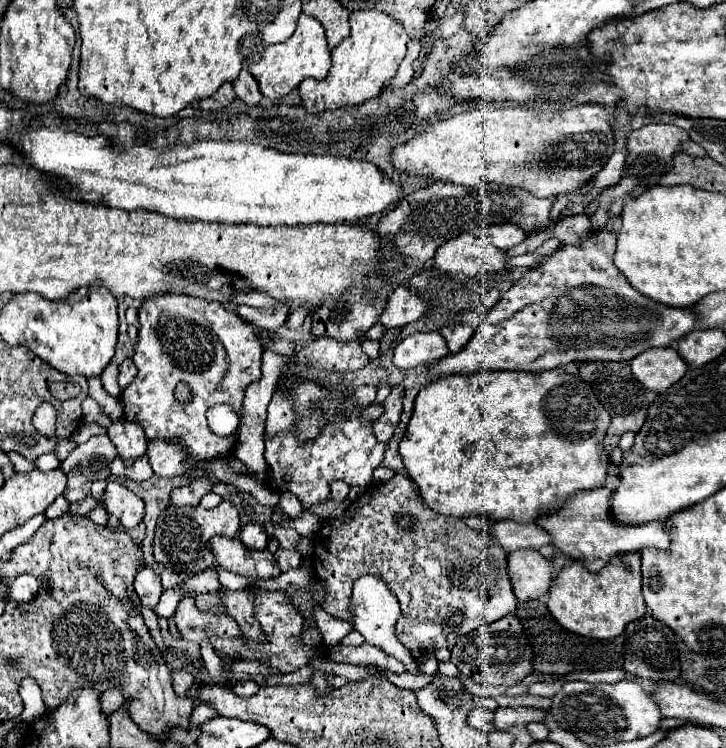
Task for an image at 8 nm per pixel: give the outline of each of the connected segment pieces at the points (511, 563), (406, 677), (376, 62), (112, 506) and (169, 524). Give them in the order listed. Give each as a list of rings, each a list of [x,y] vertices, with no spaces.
[[[519,549],[507,557],[507,573],[517,601],[539,599],[553,581],[551,561],[535,549]]]
[[[389,670],[383,671],[385,672],[385,676],[388,681],[398,687],[411,689],[413,691],[419,690],[421,687],[427,685],[427,683],[431,681],[431,677],[433,677],[432,675],[428,674],[415,675],[409,672],[405,672],[403,674],[395,674]]]
[[[375,9],[355,11],[351,13],[349,23],[351,37],[345,37],[345,41],[337,45],[335,51],[331,51],[331,69],[327,79],[305,79],[299,85],[301,105],[313,115],[327,109],[343,109],[375,99],[395,77],[397,67],[405,57],[405,45],[409,37],[405,29],[399,23],[395,23],[389,15],[379,13]]]
[[[111,481],[107,485],[105,507],[111,515],[115,515],[121,521],[121,527],[125,531],[135,529],[143,521],[143,515],[145,515],[143,501],[117,481]]]
[[[223,501],[213,509],[203,509],[201,505],[197,505],[197,507],[173,507],[171,505],[161,513],[161,517],[157,521],[155,543],[153,543],[155,559],[165,569],[173,569],[183,575],[201,573],[205,569],[215,567],[215,557],[211,553],[209,539],[213,535],[235,537],[239,533],[239,529],[241,529],[239,511],[229,501]]]

